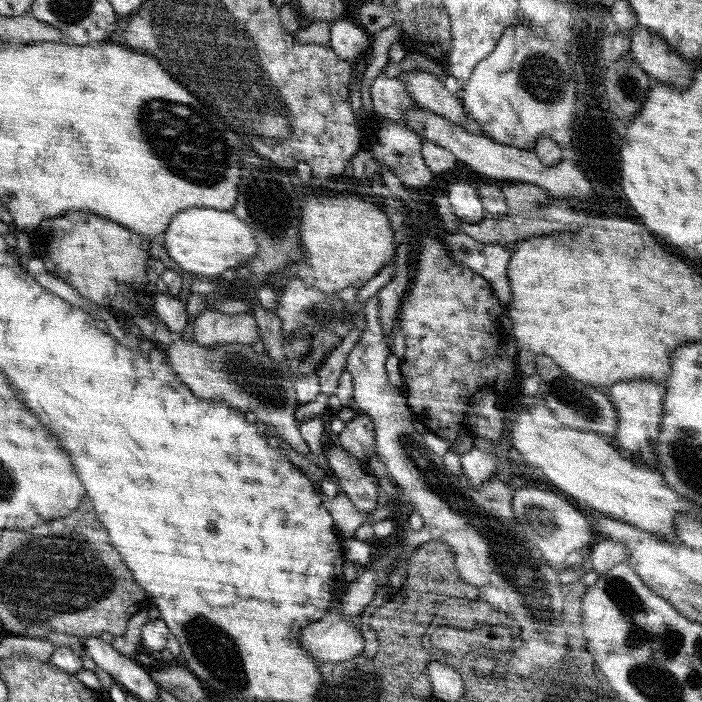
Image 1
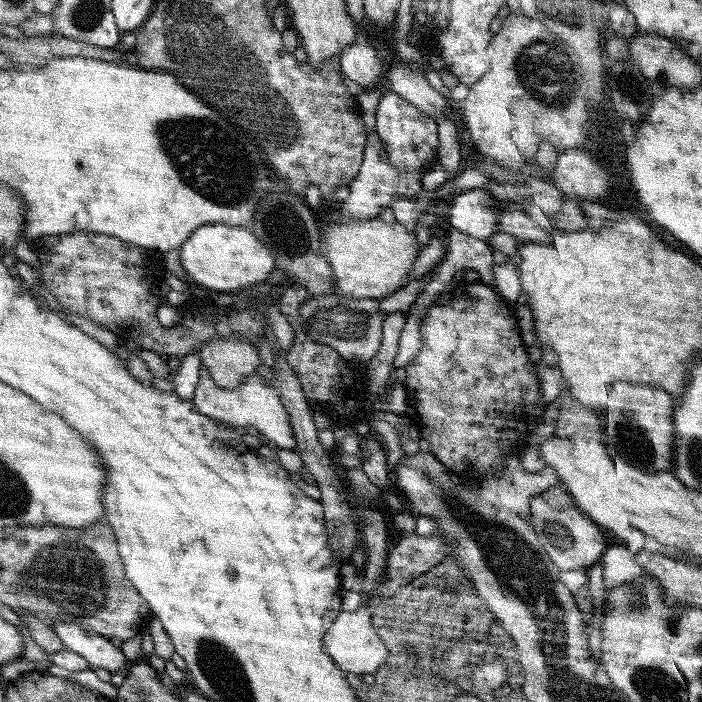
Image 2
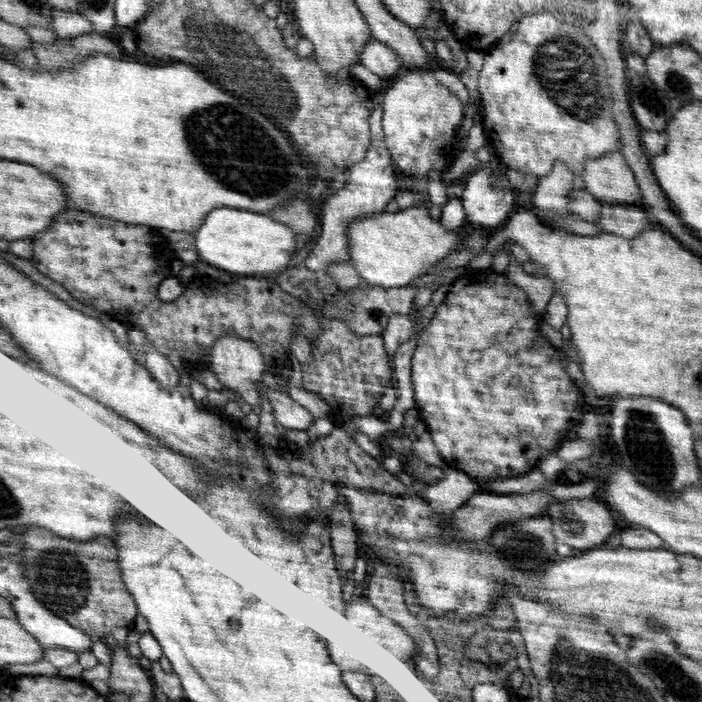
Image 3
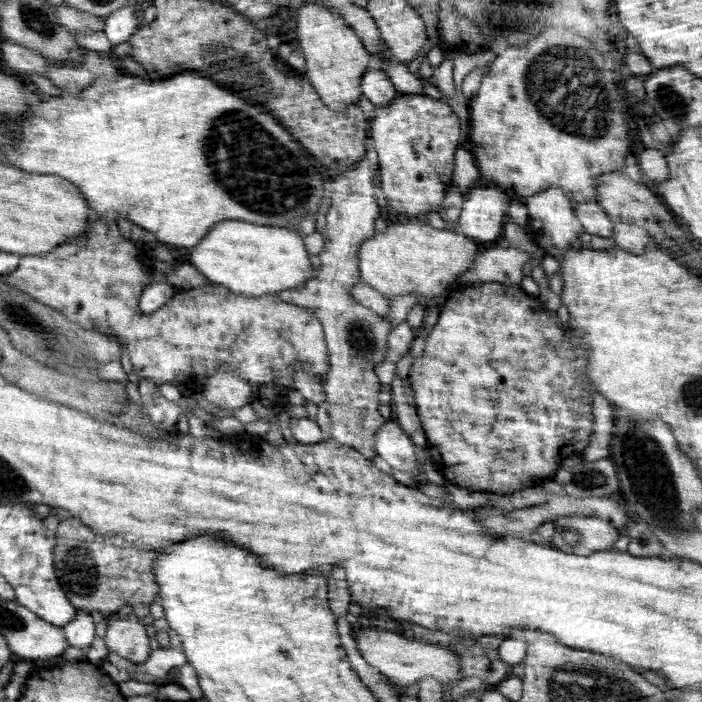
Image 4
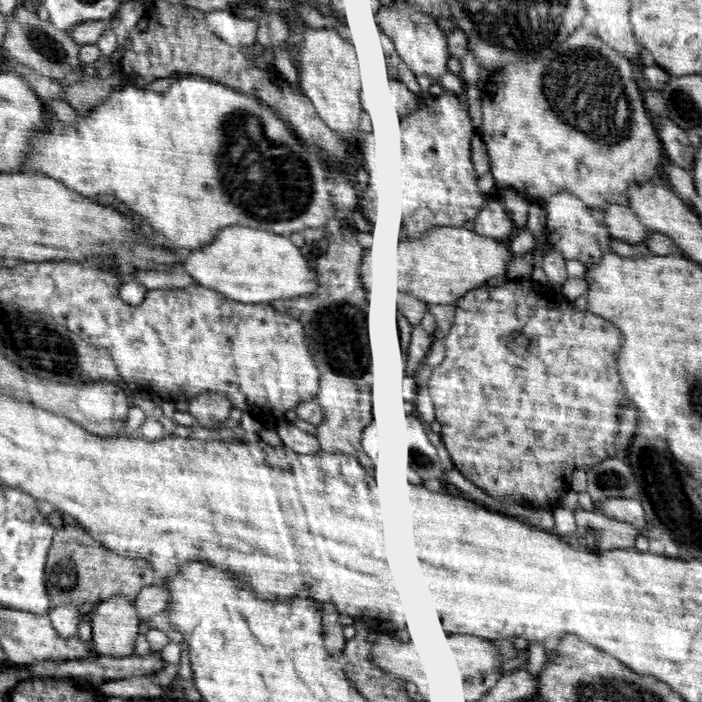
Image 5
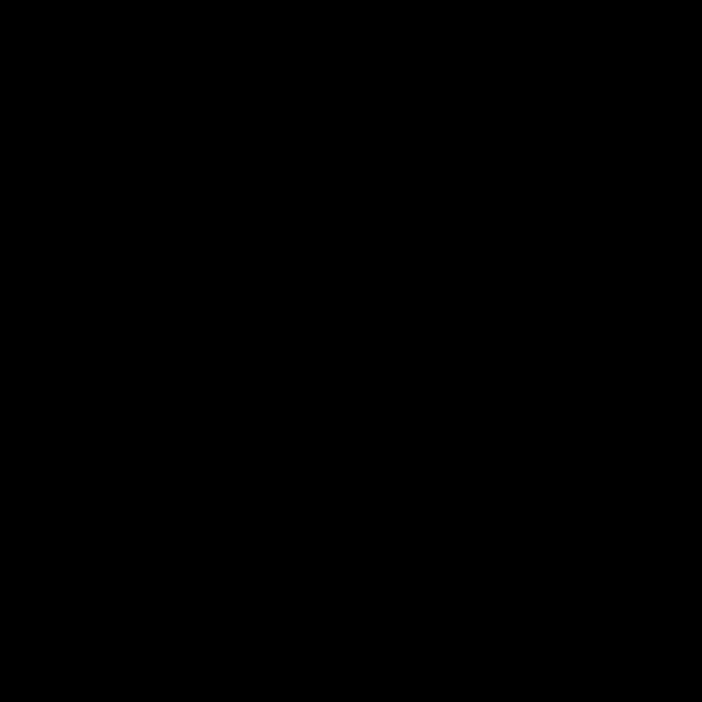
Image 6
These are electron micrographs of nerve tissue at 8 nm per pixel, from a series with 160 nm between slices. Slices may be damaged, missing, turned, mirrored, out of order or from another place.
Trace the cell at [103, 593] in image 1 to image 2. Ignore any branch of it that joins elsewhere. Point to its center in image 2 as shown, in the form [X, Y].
[62, 574]

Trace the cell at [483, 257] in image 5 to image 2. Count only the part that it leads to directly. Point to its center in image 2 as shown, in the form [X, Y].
[371, 259]

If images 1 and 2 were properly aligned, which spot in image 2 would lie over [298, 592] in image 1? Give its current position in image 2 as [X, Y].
[302, 602]

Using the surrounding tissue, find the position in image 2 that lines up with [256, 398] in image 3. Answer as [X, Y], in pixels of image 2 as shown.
[250, 419]

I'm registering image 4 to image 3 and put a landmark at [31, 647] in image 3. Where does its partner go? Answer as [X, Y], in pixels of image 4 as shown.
[42, 635]

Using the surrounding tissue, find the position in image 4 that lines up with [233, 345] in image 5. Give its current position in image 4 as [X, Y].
[247, 343]

